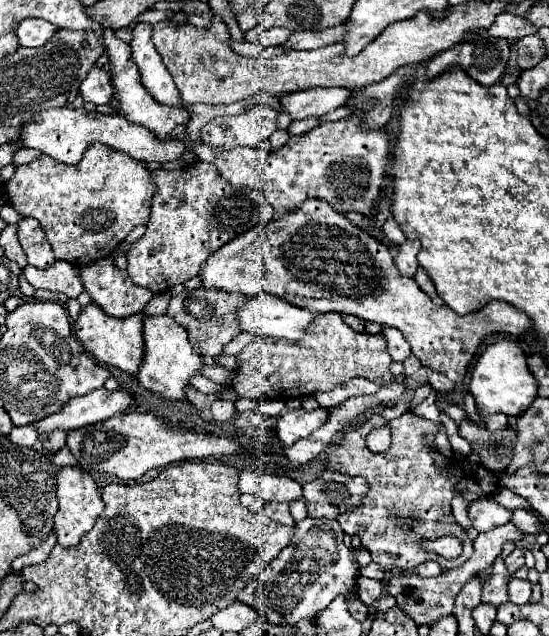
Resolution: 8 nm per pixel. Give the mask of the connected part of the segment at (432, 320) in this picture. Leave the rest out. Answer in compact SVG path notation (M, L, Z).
M306 199L296 211L290 211L276 221L268 221L264 225L252 227L244 235L232 239L230 243L220 247L220 251L216 251L216 255L212 255L208 263L204 263L204 267L200 269L200 277L204 281L204 287L242 293L248 299L266 293L284 299L296 307L308 309L312 313L330 313L330 311L342 315L350 313L360 319L380 323L384 327L396 327L412 345L412 353L420 359L424 367L442 371L454 383L460 383L464 379L466 367L486 335L490 333L520 335L526 329L532 329L530 319L516 307L508 305L506 301L488 301L480 309L460 317L450 307L436 305L418 287L414 279L400 275L396 261L384 243L380 243L378 239L374 239L354 223L350 223L346 215L334 211L322 199Z

